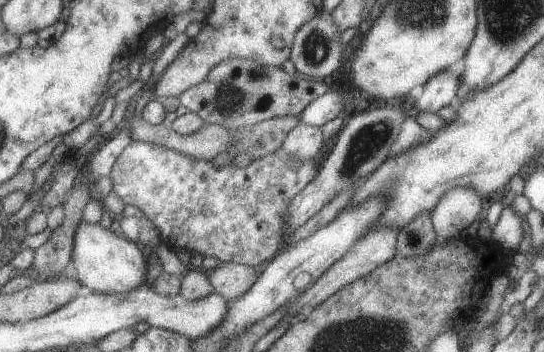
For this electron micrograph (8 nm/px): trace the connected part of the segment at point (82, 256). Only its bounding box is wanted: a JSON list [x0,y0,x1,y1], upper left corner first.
[71,222,148,294]

